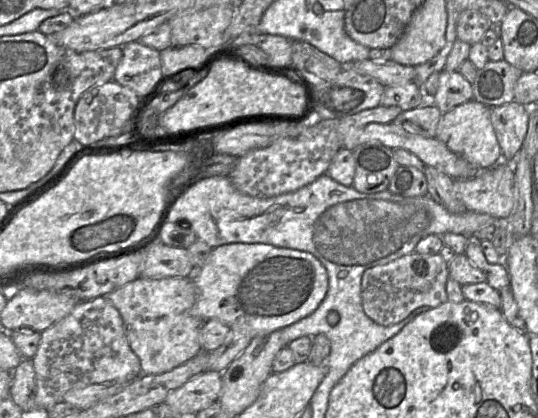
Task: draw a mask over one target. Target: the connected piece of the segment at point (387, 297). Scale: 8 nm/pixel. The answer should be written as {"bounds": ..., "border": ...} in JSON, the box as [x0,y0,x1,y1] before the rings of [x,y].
{"bounds":[361,252,447,326],"border":[[[413,252],[385,265],[365,270],[361,279],[362,307],[365,314],[375,323],[389,326],[399,323],[417,308],[435,308],[447,302],[447,264],[439,253],[426,255]]]}

